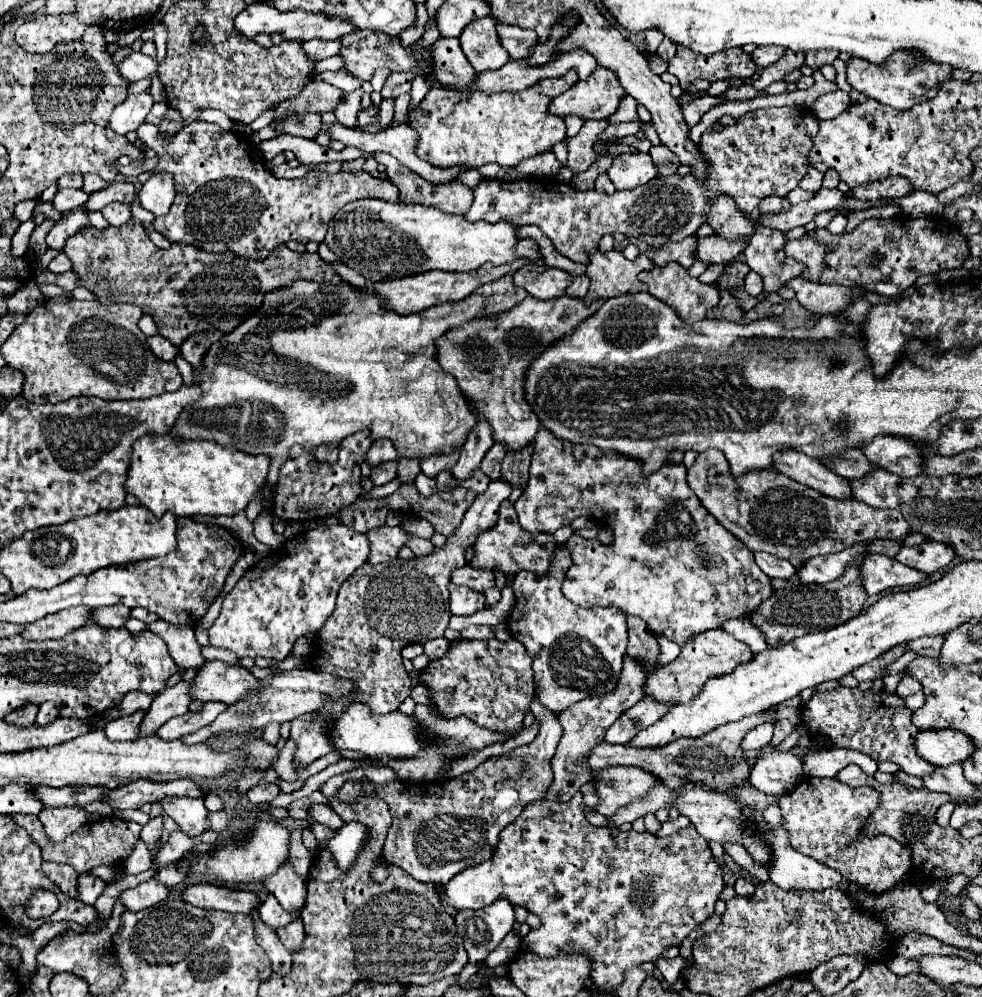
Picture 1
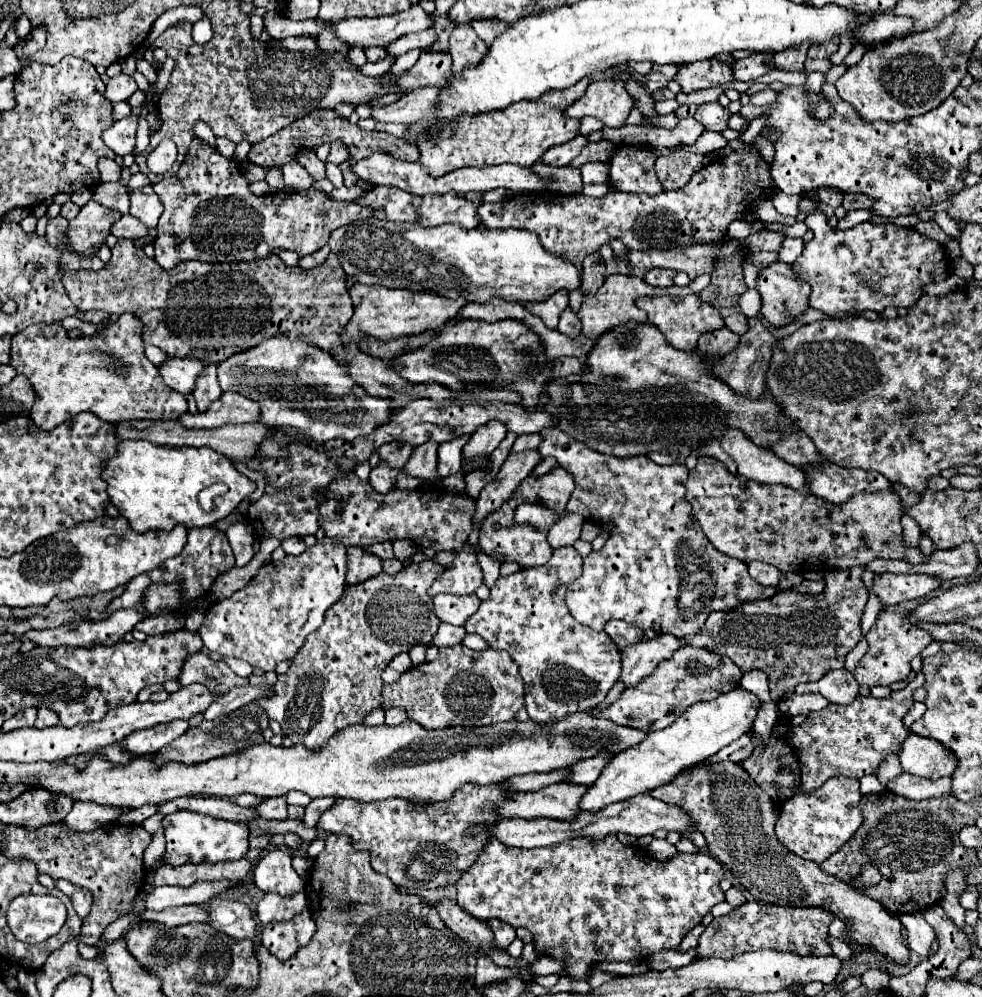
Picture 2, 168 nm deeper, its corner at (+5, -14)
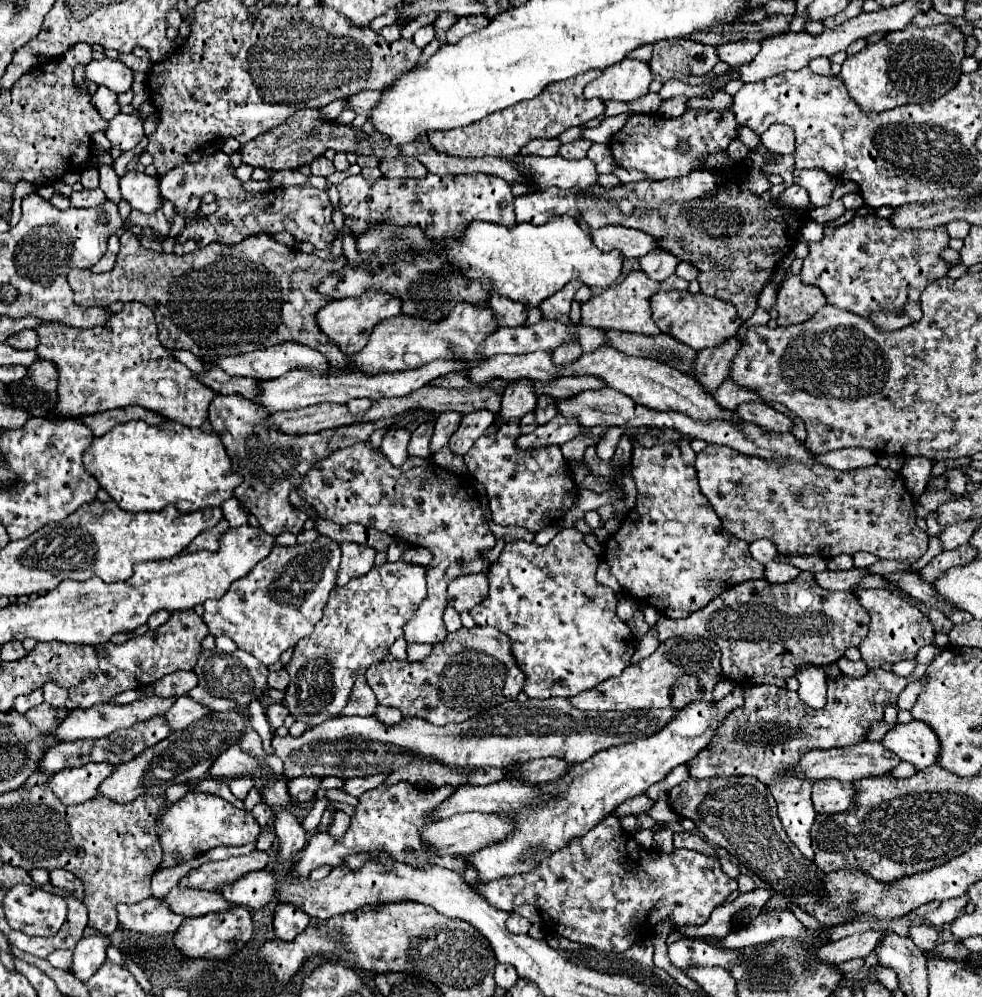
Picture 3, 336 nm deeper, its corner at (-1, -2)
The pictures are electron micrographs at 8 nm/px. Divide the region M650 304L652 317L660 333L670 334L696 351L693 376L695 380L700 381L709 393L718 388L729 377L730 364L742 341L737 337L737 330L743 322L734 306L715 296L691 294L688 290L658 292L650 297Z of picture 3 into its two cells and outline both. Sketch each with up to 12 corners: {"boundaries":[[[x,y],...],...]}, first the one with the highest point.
{"boundaries":[[[688,290],[650,297],[660,333],[696,353],[737,336],[725,300]],[[734,336],[697,353],[693,377],[709,393],[729,377]]]}

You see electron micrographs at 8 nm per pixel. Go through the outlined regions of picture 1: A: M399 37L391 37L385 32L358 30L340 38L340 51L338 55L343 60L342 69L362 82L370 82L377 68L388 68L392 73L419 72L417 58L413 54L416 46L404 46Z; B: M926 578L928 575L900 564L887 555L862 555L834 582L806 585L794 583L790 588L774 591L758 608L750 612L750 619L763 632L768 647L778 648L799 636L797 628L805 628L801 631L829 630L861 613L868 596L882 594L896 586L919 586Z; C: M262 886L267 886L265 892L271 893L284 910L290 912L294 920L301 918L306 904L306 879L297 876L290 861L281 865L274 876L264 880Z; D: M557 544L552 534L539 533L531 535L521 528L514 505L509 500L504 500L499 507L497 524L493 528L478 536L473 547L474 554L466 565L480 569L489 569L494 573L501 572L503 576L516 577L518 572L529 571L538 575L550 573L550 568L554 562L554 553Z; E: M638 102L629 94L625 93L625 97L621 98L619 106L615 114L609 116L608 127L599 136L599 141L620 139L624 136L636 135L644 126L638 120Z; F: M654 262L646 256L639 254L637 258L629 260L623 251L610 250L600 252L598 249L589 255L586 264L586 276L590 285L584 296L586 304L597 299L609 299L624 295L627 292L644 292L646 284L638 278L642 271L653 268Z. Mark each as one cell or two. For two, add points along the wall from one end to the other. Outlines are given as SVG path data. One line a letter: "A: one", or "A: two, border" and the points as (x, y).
A: one
B: two, border (864, 555), (859, 561), (858, 568), (861, 586), (868, 595)
C: one
D: one
E: two, border (637, 120), (622, 122), (608, 123)
F: one

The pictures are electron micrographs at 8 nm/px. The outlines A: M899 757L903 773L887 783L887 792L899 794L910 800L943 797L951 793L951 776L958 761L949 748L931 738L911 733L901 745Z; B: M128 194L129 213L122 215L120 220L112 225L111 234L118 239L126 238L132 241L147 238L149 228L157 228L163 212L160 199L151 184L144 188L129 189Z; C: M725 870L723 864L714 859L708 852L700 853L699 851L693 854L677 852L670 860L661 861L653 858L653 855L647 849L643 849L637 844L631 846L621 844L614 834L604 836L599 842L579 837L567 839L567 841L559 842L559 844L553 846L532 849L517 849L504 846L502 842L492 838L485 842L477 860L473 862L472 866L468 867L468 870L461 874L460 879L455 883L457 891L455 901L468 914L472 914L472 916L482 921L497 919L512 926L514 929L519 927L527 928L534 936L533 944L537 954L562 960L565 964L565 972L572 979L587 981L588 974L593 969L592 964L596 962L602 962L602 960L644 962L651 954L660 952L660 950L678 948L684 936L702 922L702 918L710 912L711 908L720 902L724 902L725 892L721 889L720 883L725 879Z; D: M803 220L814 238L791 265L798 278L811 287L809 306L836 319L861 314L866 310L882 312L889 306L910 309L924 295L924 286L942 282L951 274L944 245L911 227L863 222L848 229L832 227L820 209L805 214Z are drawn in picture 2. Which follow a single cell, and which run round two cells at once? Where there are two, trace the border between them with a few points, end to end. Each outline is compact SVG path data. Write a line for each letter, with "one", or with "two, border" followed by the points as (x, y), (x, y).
A: two, border (903, 773), (911, 773), (919, 777), (931, 779), (943, 776), (950, 777)
B: two, border (129, 213), (139, 221), (148, 229)
C: one
D: one

